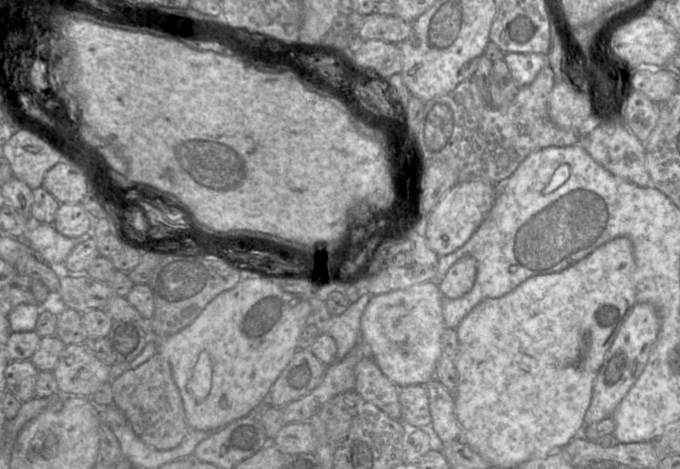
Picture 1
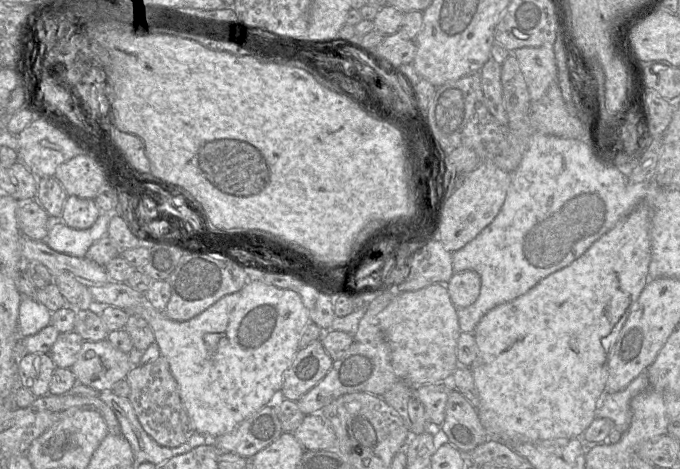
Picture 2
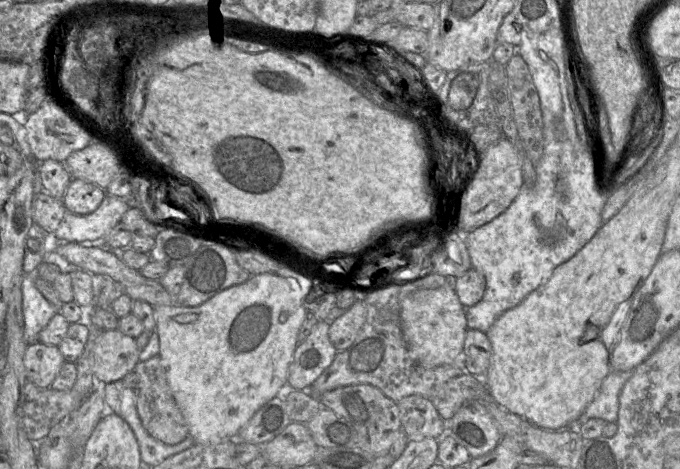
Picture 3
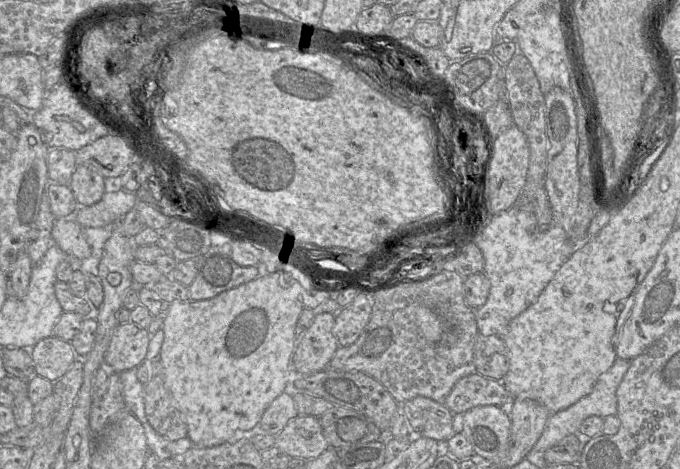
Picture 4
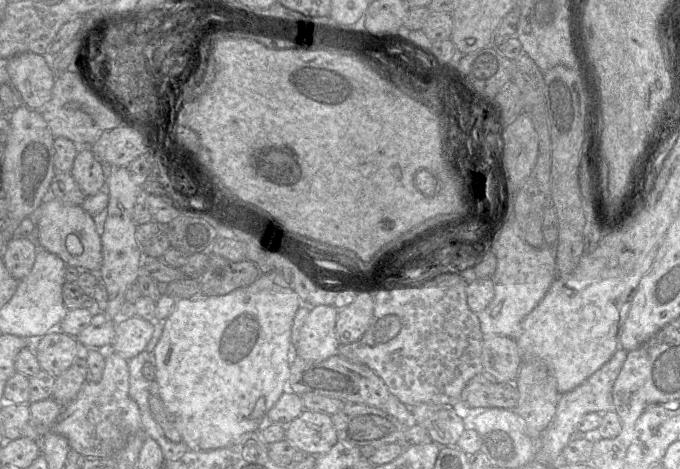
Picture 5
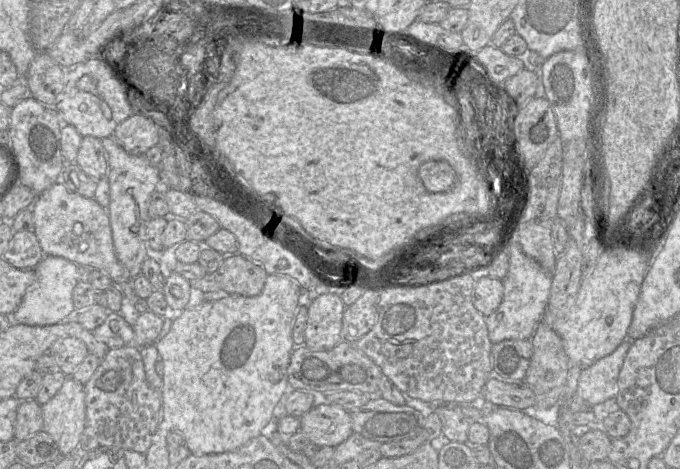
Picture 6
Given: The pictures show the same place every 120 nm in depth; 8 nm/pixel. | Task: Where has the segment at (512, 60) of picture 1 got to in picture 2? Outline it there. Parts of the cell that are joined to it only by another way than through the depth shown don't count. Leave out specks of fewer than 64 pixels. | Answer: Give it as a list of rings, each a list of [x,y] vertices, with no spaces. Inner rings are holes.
[[[553,46],[522,47],[510,52],[519,62],[531,102],[537,102],[553,82],[558,82]]]

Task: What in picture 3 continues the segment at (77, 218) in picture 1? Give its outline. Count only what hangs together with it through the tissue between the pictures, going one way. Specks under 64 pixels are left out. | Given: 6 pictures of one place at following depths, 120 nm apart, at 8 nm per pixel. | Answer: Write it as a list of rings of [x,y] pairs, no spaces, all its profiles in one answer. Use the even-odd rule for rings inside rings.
[[[72,179],[62,199],[67,212],[87,215],[94,212],[102,203],[106,191],[97,185]]]

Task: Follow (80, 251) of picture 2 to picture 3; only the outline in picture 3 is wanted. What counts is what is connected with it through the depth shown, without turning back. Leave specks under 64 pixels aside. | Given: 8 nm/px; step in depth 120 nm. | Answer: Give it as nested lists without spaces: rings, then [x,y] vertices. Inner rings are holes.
[[[106,195],[100,206],[87,215],[66,212],[57,230],[51,236],[54,246],[103,239],[121,222],[129,206],[121,197]]]

